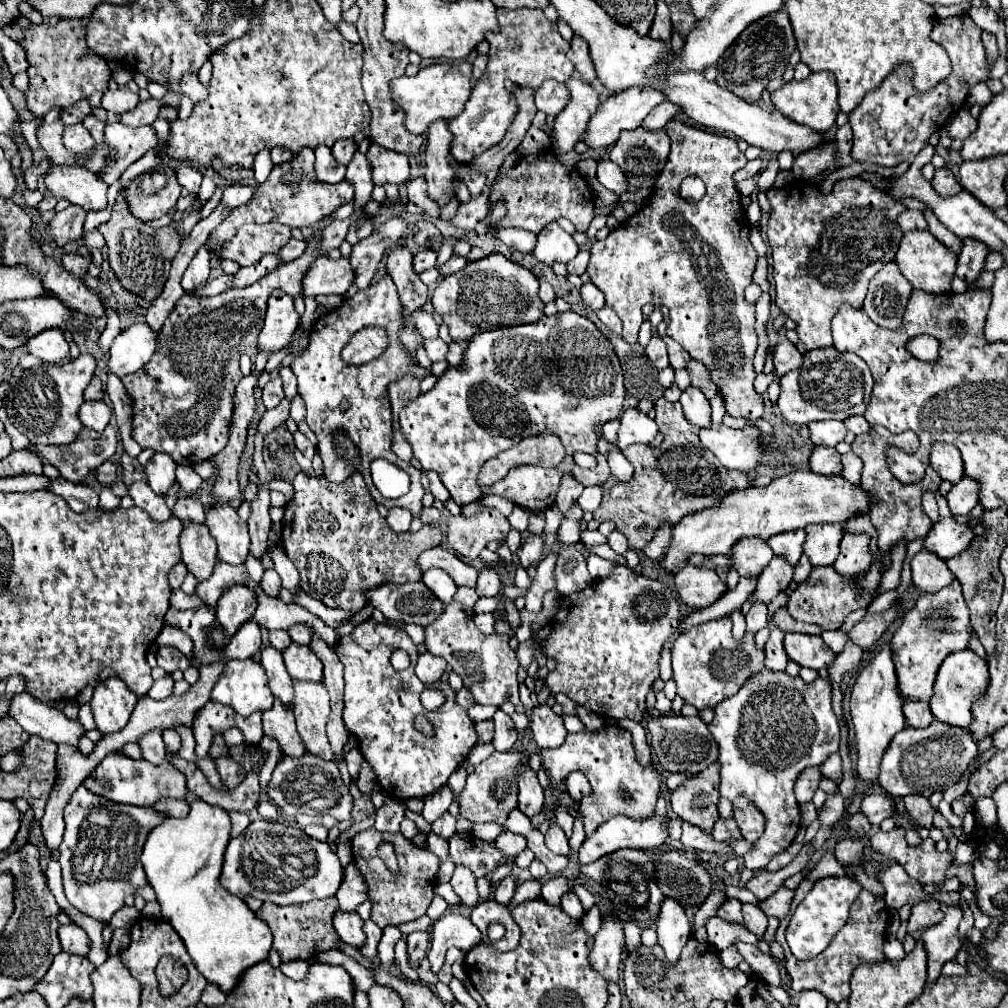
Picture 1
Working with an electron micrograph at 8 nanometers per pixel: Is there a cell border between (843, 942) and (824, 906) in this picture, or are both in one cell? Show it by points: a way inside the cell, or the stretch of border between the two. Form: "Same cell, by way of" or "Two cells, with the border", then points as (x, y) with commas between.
Two cells, with the border (819, 955), (827, 949), (835, 934), (838, 934), (839, 930), (842, 930), (843, 926), (846, 925), (853, 902)

